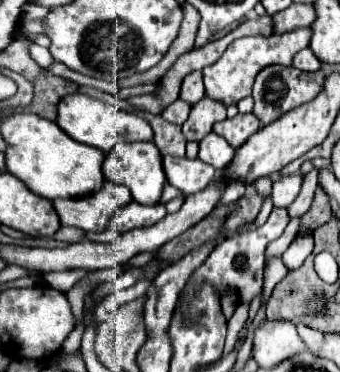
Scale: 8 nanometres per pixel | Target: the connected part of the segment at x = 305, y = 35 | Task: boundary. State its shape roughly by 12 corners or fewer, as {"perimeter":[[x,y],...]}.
{"perimeter":[[312,29],[242,37],[204,69],[206,95],[236,105],[256,73],[290,67]]}

